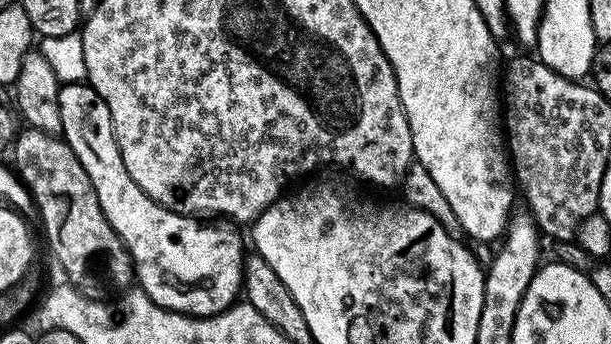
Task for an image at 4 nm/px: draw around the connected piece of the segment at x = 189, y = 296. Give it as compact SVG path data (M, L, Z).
M83 81L80 83L64 83L60 89L60 101L62 102L62 135L66 143L72 149L72 153L76 153L76 157L80 161L80 165L84 165L84 169L88 173L88 177L92 181L92 185L96 189L96 197L100 201L100 209L104 213L104 217L108 217L108 225L112 225L112 229L116 229L116 233L120 237L120 241L124 241L124 245L130 254L130 260L134 263L134 277L137 286L143 291L147 297L156 305L166 307L170 311L179 311L182 315L192 315L195 317L205 317L207 315L218 315L222 311L226 311L229 307L239 302L240 296L243 294L242 285L242 264L240 255L238 259L238 235L234 231L213 231L210 227L197 227L197 222L192 221L189 215L175 215L168 213L165 207L160 207L156 201L147 199L143 196L140 185L136 185L136 181L132 181L132 177L128 177L128 169L124 169L124 157L118 148L116 141L116 133L112 125L112 113L108 113L108 105L100 97L100 93L96 93L96 89L92 89L90 84Z

